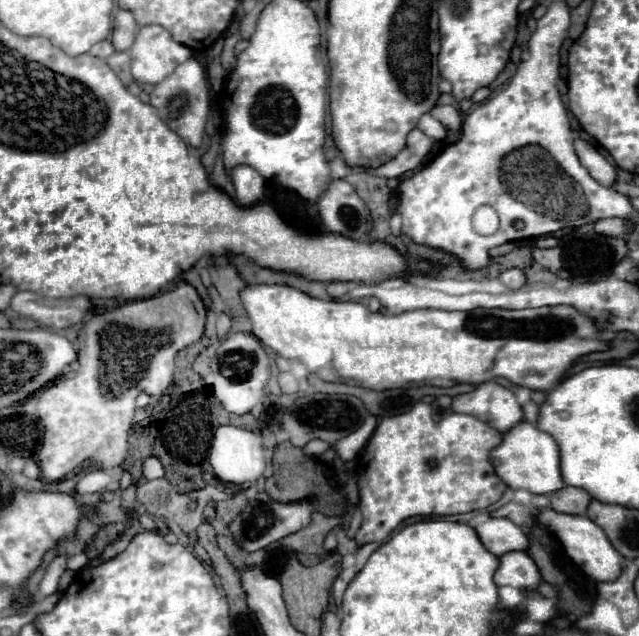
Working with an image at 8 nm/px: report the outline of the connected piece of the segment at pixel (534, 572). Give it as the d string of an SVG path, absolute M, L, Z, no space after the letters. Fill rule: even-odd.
M509 552L503 554L501 564L495 572L497 586L513 586L519 590L535 590L541 580L541 572L537 564L525 552Z

